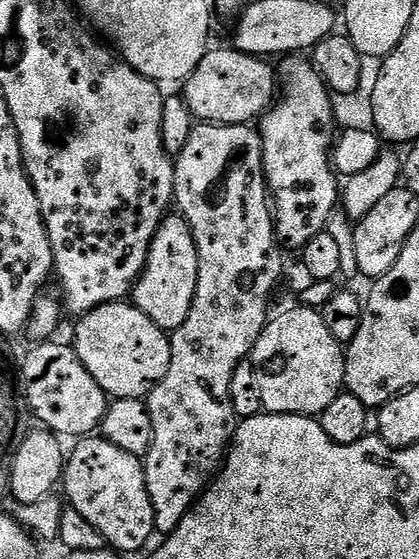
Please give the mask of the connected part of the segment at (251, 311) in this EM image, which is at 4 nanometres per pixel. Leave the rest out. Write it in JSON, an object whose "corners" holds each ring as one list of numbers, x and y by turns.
{"corners":[[212,122,193,125,190,132,190,141,186,144,186,148,182,148,180,154,175,155,174,165,176,167,174,172,174,184,176,185,174,202,179,213,188,221,188,227,194,236,194,244,198,252,198,284,194,288,194,304,190,308,190,316,186,316,186,320,182,320,178,329,171,331,170,368,163,380,148,393,146,399,150,420,154,420,154,444,150,444,150,452,142,461,144,475,146,476,146,488,150,492,150,500,154,504,156,534,160,536,167,536,176,531,178,524,182,524,182,520,192,511,201,494,216,479,217,474,223,467,224,459,228,457,228,448,232,445,232,437,236,435,238,425,234,404,230,400,230,380,234,380,234,368,238,368,238,364,251,355,254,344,258,344,258,336,262,336,264,325,270,317,268,305,272,302,272,293,275,292,276,285,279,284,280,277,284,274,283,252,285,253,276,237,276,219,274,207,270,201,268,177,264,174,264,145,260,139,259,129,253,128,251,125,216,126]]}

